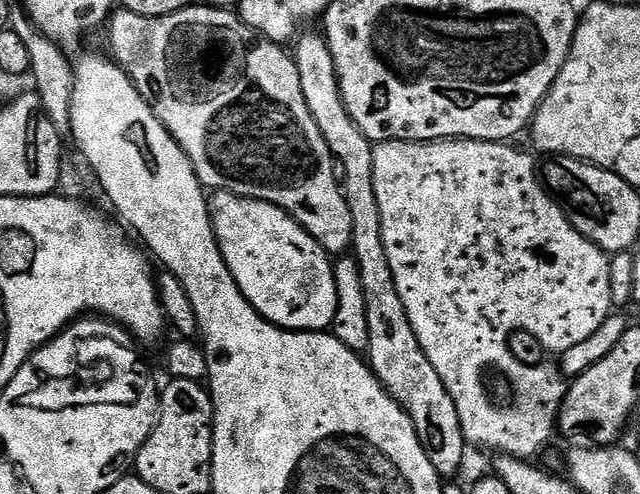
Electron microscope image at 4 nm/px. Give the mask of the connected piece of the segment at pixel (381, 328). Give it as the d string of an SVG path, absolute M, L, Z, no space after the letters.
M301 31L295 37L296 52L294 59L298 78L302 82L302 98L306 98L306 106L310 106L310 114L332 152L332 159L342 162L346 169L346 178L342 182L342 191L346 198L346 206L350 206L350 226L352 227L351 259L356 261L362 274L362 295L366 297L366 322L370 325L370 342L366 353L367 363L372 372L380 379L380 385L392 395L410 414L420 438L420 444L426 450L430 462L441 478L452 478L464 464L464 448L466 441L462 434L462 426L458 422L458 410L454 410L454 402L434 366L430 366L430 358L422 350L418 342L418 334L414 334L414 326L410 326L410 318L406 318L406 306L402 306L402 298L398 298L398 286L394 286L394 270L390 270L390 258L386 258L386 246L382 242L382 216L378 214L378 196L374 194L374 144L358 130L358 126L350 118L340 93L338 74L334 66L334 58L328 49L328 42L319 31Z

